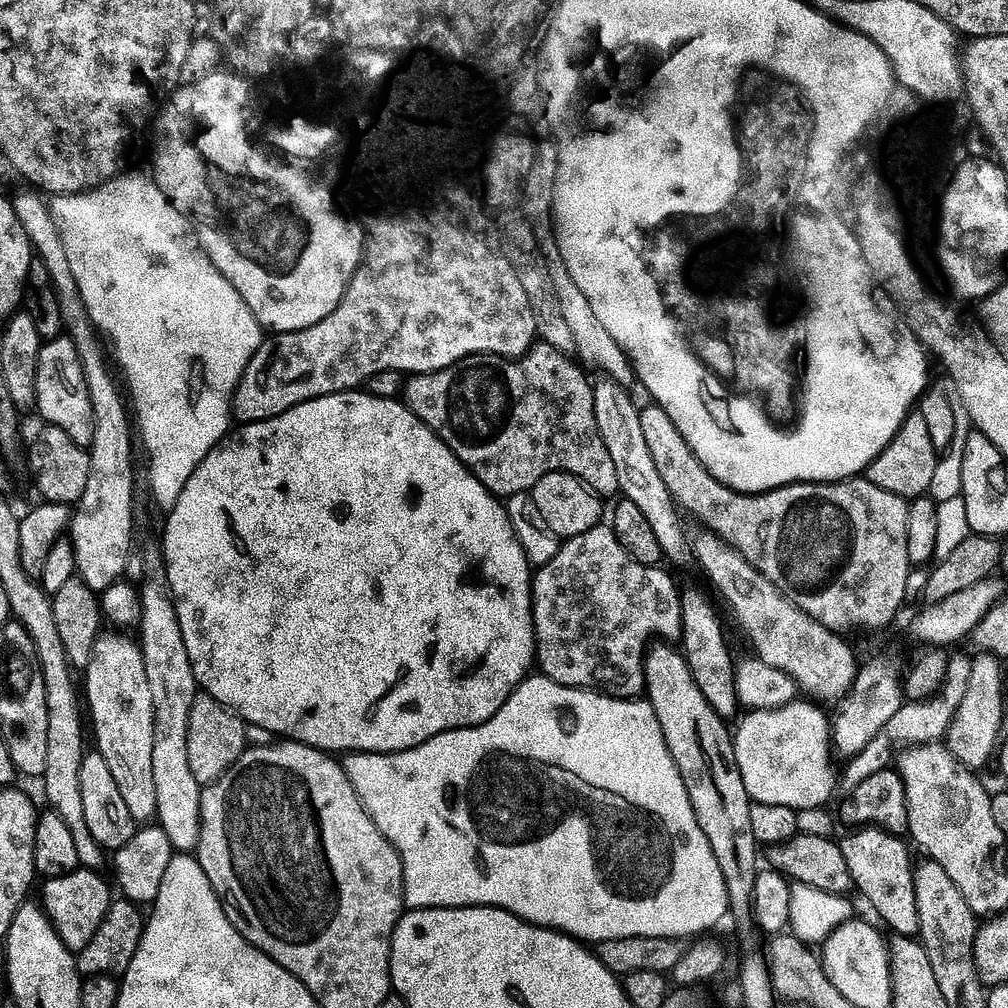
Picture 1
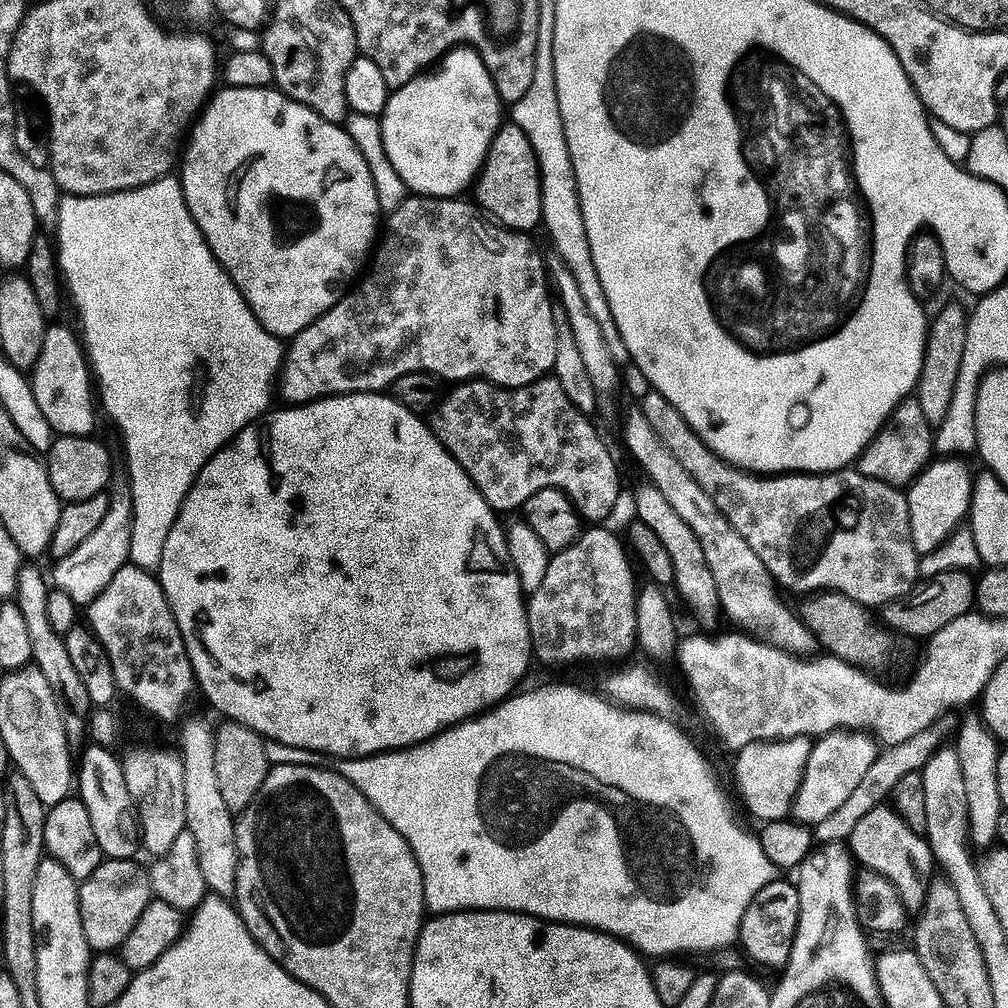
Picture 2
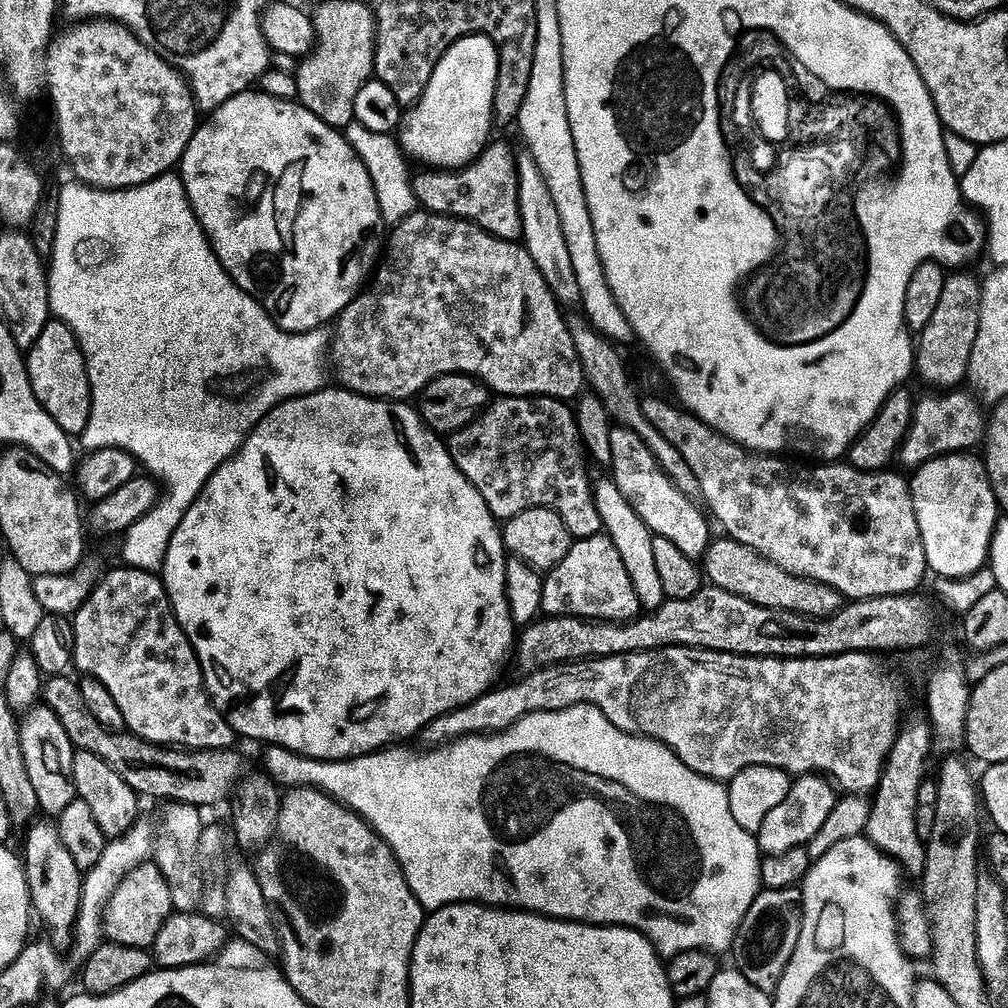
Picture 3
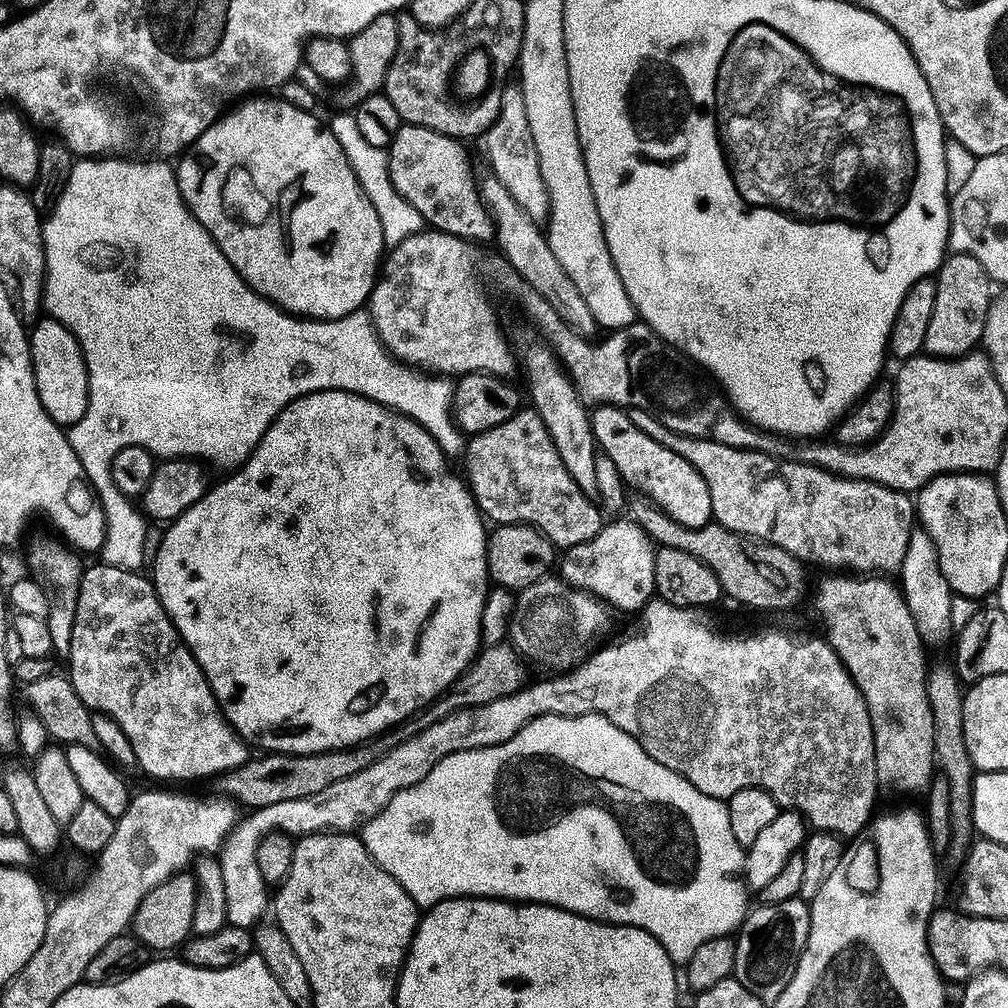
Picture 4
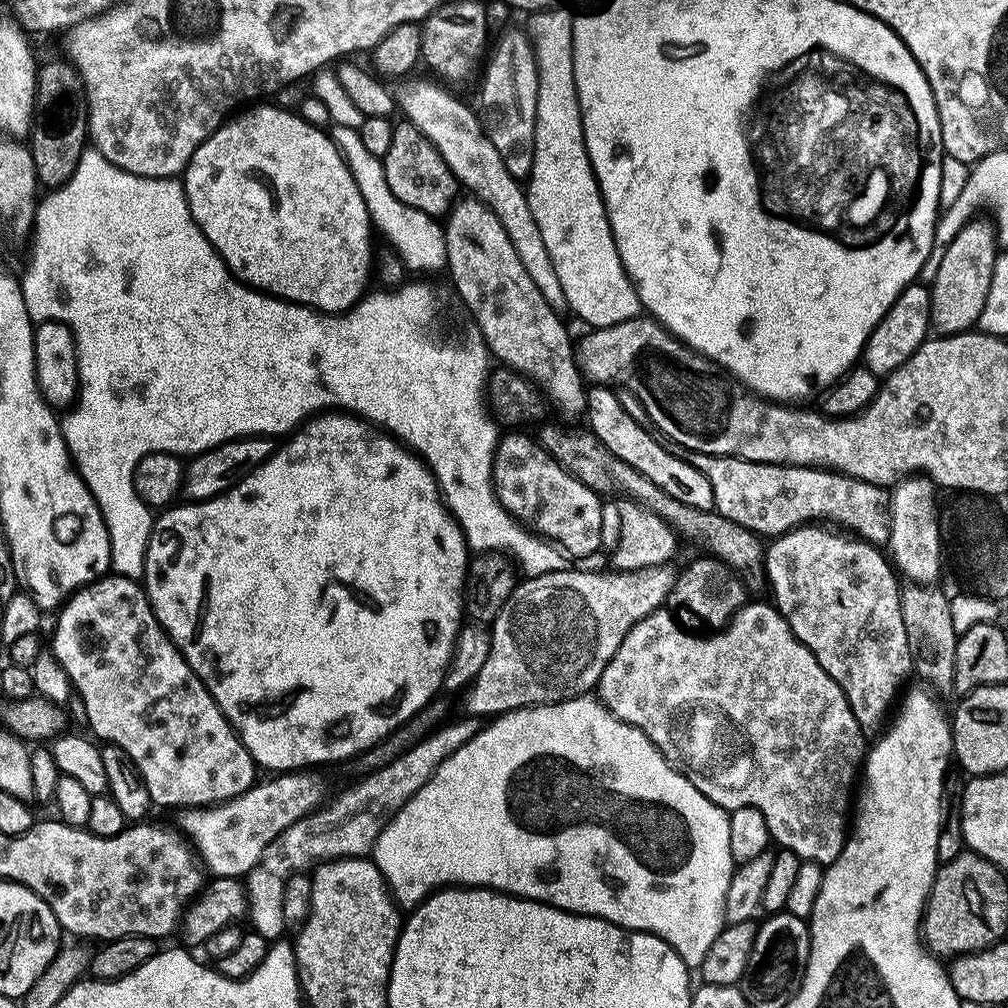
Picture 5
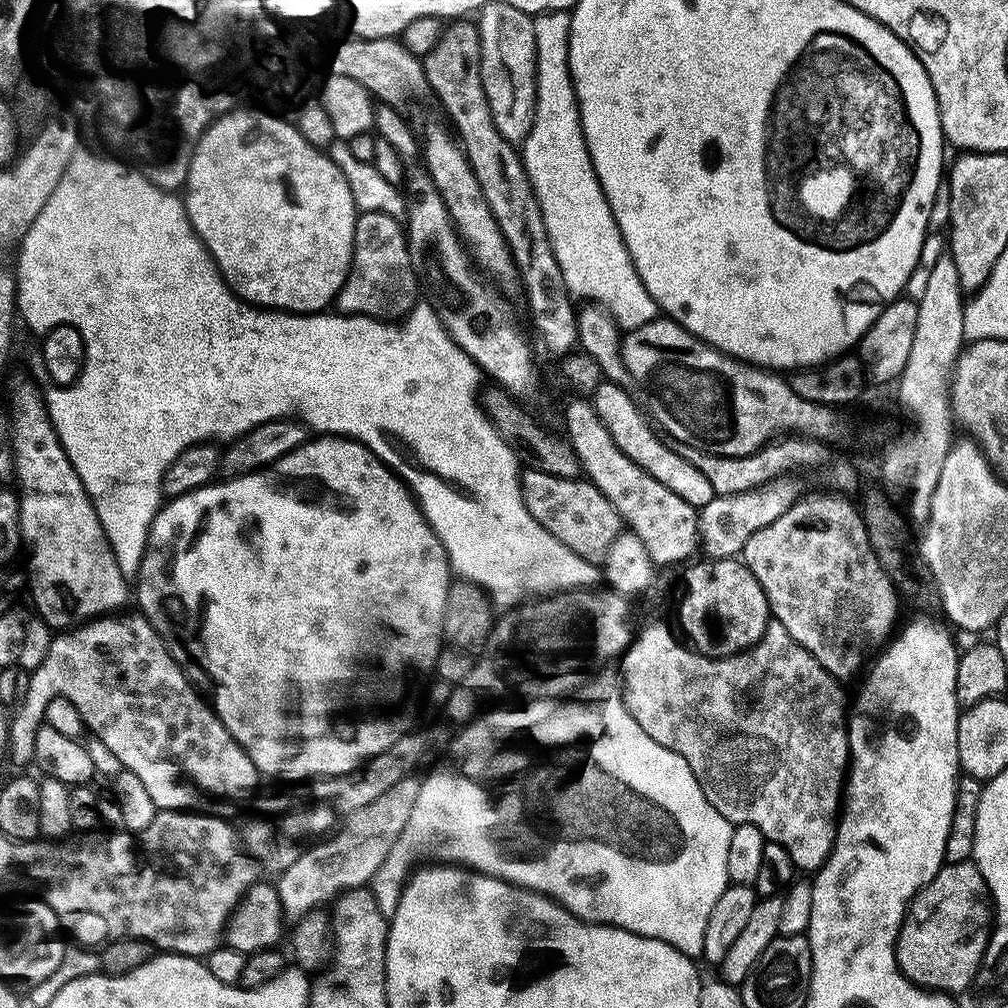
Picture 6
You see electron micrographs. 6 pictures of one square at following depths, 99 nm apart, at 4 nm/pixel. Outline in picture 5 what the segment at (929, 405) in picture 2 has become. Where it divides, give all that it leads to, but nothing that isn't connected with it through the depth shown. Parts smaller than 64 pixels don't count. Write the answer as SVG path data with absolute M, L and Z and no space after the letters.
M975 220L959 232L948 247L942 266L932 280L932 325L940 336L956 336L973 331L980 323L992 288L995 266L1000 255L999 235L991 222Z

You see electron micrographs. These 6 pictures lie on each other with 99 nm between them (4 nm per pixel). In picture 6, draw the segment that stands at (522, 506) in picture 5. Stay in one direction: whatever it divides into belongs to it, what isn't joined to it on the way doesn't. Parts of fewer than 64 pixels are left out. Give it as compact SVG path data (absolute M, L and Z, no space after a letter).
M528 470L523 473L524 501L534 518L562 546L578 554L586 562L600 566L605 563L608 551L622 533L618 510L587 479L563 480L545 472Z

